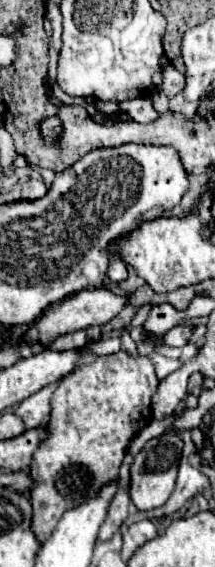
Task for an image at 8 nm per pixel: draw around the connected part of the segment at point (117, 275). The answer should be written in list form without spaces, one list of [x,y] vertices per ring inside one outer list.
[[[113,259],[111,265],[109,265],[109,271],[107,271],[107,277],[113,281],[113,283],[121,283],[127,279],[127,267],[121,259]]]

